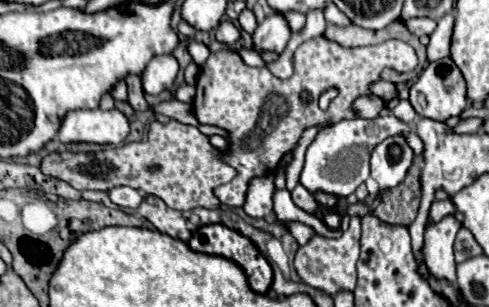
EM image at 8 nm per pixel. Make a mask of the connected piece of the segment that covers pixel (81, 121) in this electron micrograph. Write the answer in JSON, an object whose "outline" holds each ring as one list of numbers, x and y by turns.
{"outline":[[80,109,64,115,58,131,60,143,98,143,118,145,130,133,126,115,116,109]]}

